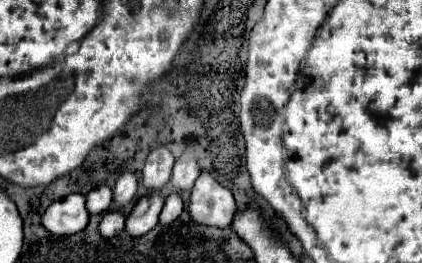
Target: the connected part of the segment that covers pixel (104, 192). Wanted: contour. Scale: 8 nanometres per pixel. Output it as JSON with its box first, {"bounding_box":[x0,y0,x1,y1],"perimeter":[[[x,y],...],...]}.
{"bounding_box":[87,185,113,213],"perimeter":[[[107,185],[93,189],[87,195],[87,209],[89,209],[89,213],[103,213],[103,211],[107,211],[109,205],[111,205],[111,199],[113,199],[113,193],[111,193],[111,189]]]}

